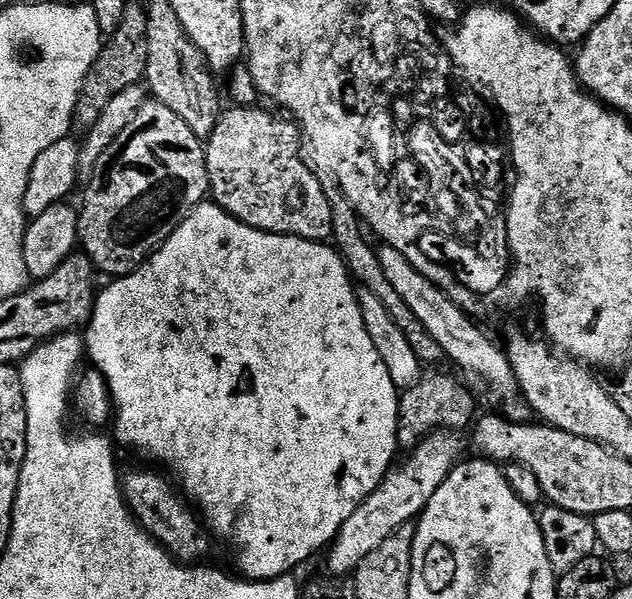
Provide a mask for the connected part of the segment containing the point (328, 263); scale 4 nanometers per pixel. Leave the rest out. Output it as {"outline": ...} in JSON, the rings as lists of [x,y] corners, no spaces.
{"outline":[[[203,202],[197,204],[194,209],[187,214],[184,222],[168,239],[164,241],[156,251],[150,255],[134,272],[129,272],[127,276],[120,276],[109,281],[110,285],[106,289],[97,293],[94,301],[94,312],[90,316],[89,324],[84,328],[84,352],[91,360],[93,367],[106,380],[106,388],[110,391],[112,401],[112,425],[114,432],[118,435],[119,445],[127,444],[130,448],[135,448],[142,456],[151,456],[158,464],[163,464],[168,471],[174,472],[173,479],[182,483],[180,492],[191,505],[200,509],[201,519],[205,527],[209,529],[215,537],[219,536],[222,540],[230,543],[230,548],[234,551],[234,560],[238,563],[238,568],[243,577],[248,580],[274,580],[277,576],[284,576],[293,573],[293,568],[298,568],[313,552],[325,549],[334,543],[338,537],[338,531],[356,514],[358,507],[363,504],[368,497],[380,486],[387,472],[390,471],[395,463],[394,452],[399,451],[398,446],[398,401],[400,399],[400,389],[388,378],[388,370],[384,367],[384,362],[380,362],[380,354],[376,354],[376,346],[372,346],[372,338],[368,338],[368,330],[364,330],[364,318],[358,305],[358,292],[356,291],[355,281],[349,272],[346,271],[346,264],[341,256],[329,243],[316,240],[301,240],[295,236],[277,236],[271,232],[261,232],[244,222],[240,222],[235,216],[228,215],[220,205],[213,202]]]}

